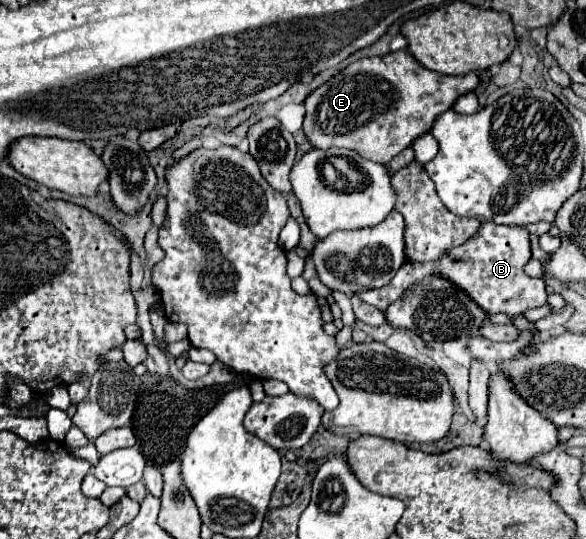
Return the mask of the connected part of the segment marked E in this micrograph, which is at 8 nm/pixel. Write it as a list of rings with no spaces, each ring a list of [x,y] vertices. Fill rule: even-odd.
[[[404,49],[382,57],[364,57],[350,63],[306,97],[304,133],[316,149],[346,147],[386,165],[428,133],[434,121],[452,109],[458,97],[474,91],[478,83],[476,73],[460,77],[428,71]]]

